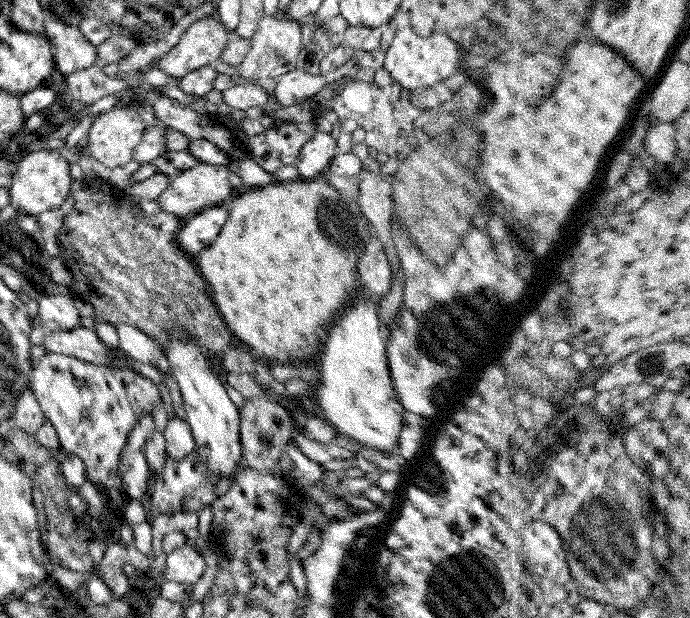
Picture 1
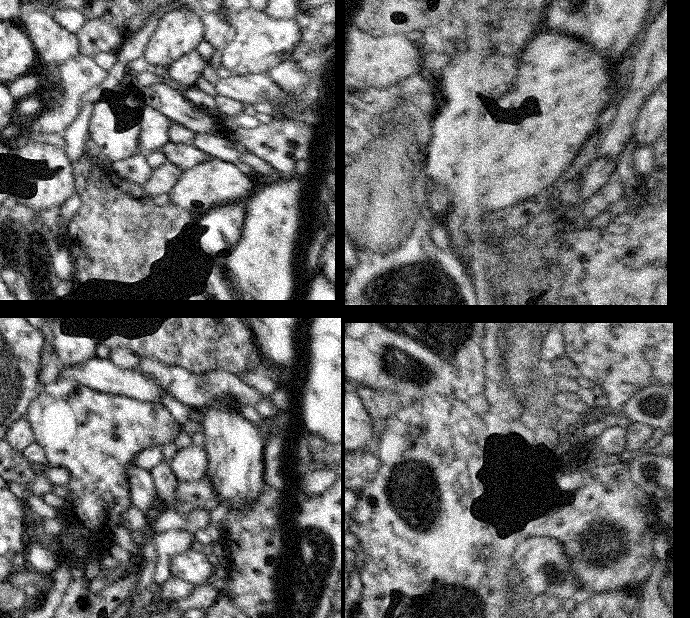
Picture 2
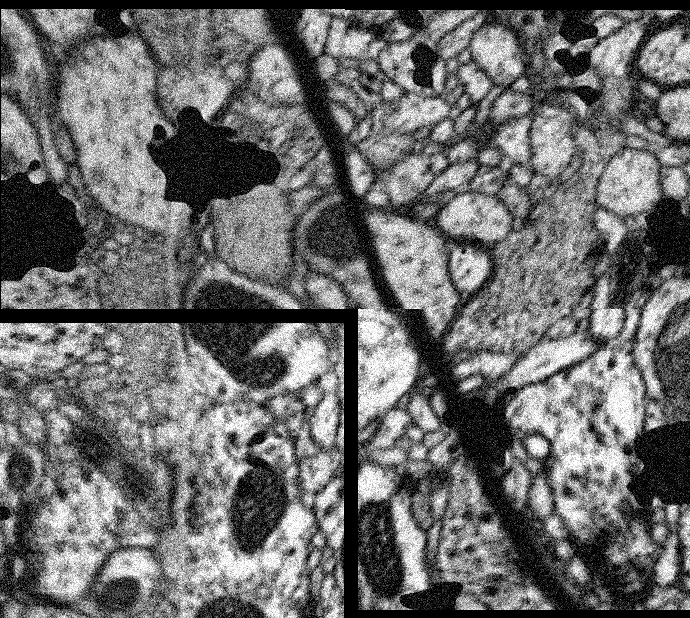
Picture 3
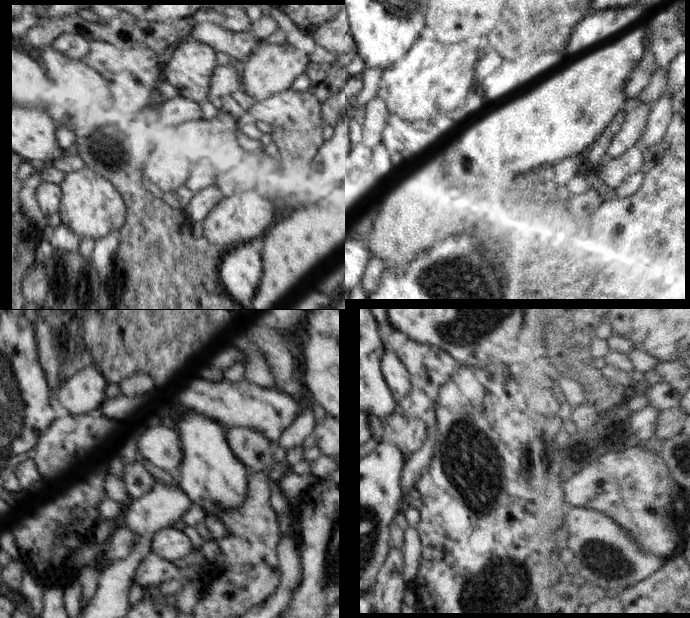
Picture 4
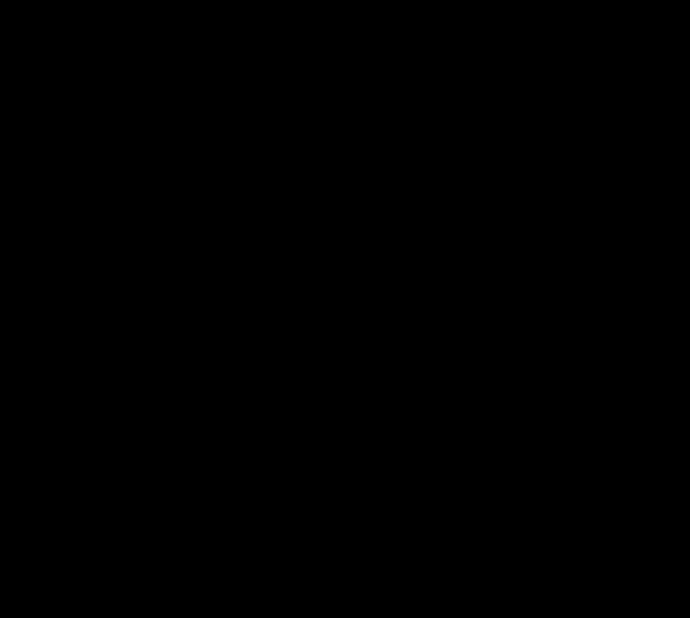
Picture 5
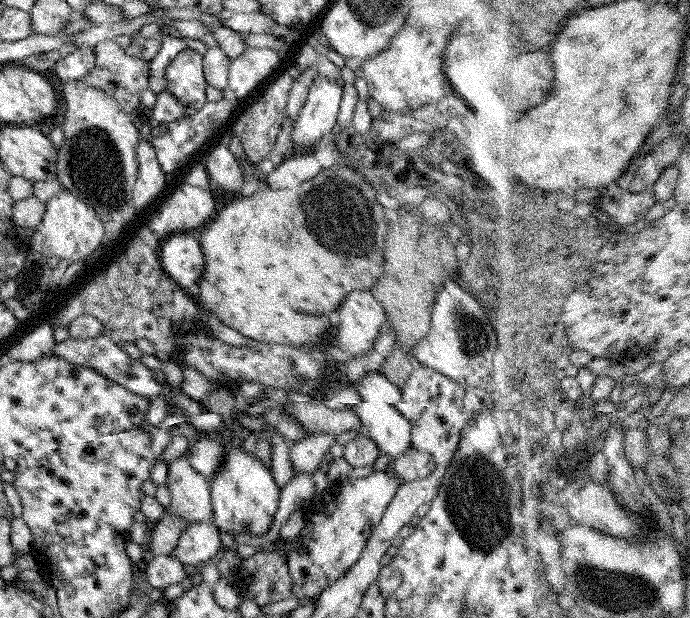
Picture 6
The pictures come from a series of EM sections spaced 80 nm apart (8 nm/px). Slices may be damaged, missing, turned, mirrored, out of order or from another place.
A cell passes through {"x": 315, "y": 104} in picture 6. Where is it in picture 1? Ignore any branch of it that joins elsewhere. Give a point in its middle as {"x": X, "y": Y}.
{"x": 315, "y": 157}

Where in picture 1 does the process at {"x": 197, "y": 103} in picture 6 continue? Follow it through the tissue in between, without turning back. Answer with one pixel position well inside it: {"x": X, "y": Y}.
{"x": 203, "y": 43}

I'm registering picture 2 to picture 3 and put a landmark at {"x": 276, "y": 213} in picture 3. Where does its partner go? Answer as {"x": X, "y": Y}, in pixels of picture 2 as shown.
{"x": 355, "y": 197}

